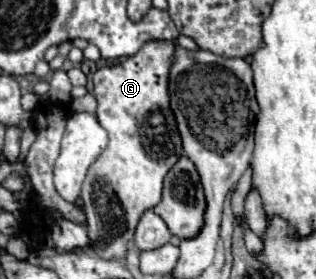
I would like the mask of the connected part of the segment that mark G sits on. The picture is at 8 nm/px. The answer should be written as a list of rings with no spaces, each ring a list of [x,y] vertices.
[[[146,42],[138,54],[126,58],[122,64],[116,64],[112,68],[100,68],[94,72],[94,96],[98,100],[96,118],[100,126],[108,132],[110,144],[106,150],[98,156],[98,160],[90,166],[88,176],[82,184],[82,208],[86,214],[86,232],[90,234],[90,246],[88,250],[102,260],[112,258],[124,258],[128,252],[128,244],[134,238],[136,224],[140,216],[154,208],[160,202],[162,196],[162,180],[168,174],[168,170],[178,162],[178,158],[184,154],[180,134],[176,128],[174,114],[168,106],[168,68],[172,64],[176,42]]]

